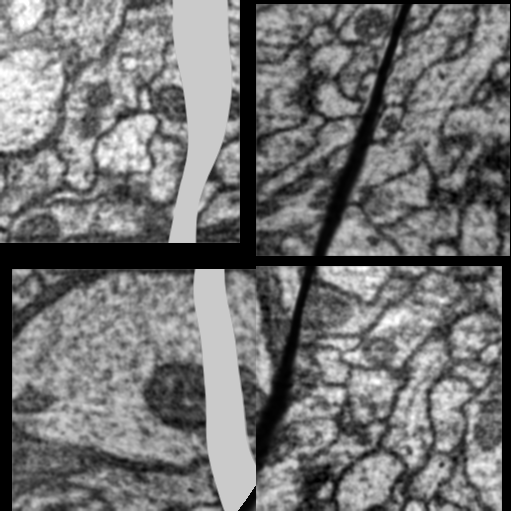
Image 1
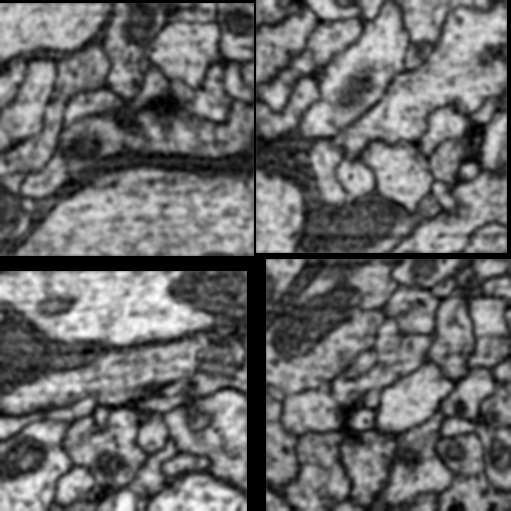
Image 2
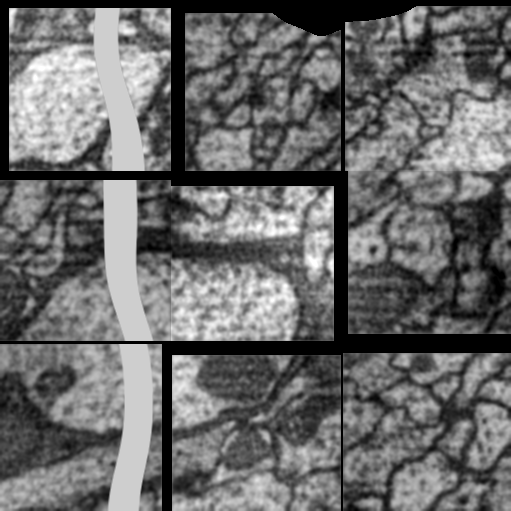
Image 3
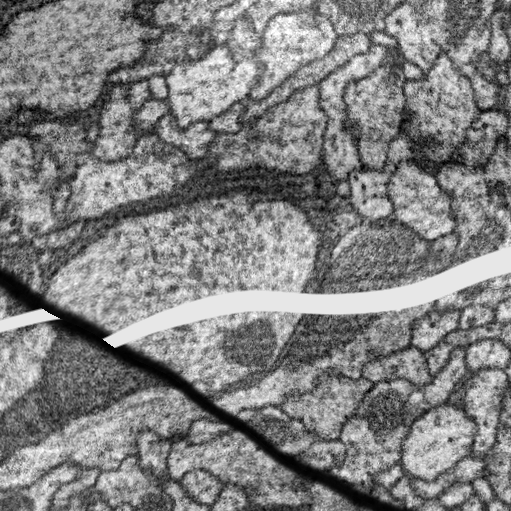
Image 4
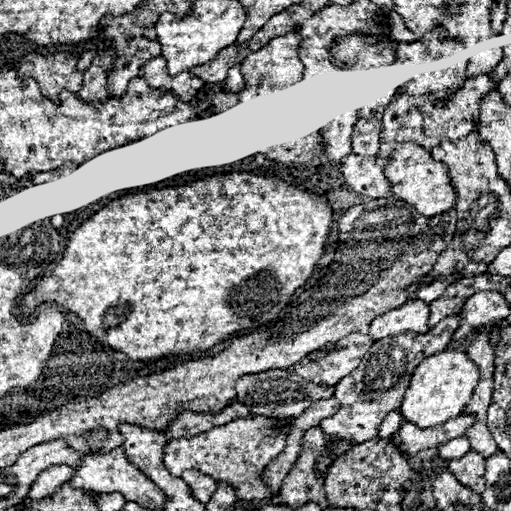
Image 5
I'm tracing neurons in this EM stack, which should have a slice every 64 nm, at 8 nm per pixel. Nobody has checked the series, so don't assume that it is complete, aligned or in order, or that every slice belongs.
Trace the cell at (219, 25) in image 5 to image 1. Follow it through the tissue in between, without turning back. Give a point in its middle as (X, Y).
(124, 151)

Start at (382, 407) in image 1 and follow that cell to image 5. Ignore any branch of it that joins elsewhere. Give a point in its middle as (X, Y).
(413, 315)

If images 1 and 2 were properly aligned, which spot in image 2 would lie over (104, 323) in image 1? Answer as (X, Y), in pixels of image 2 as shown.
(139, 222)

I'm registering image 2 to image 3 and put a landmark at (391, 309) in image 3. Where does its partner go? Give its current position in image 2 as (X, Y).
(381, 230)

